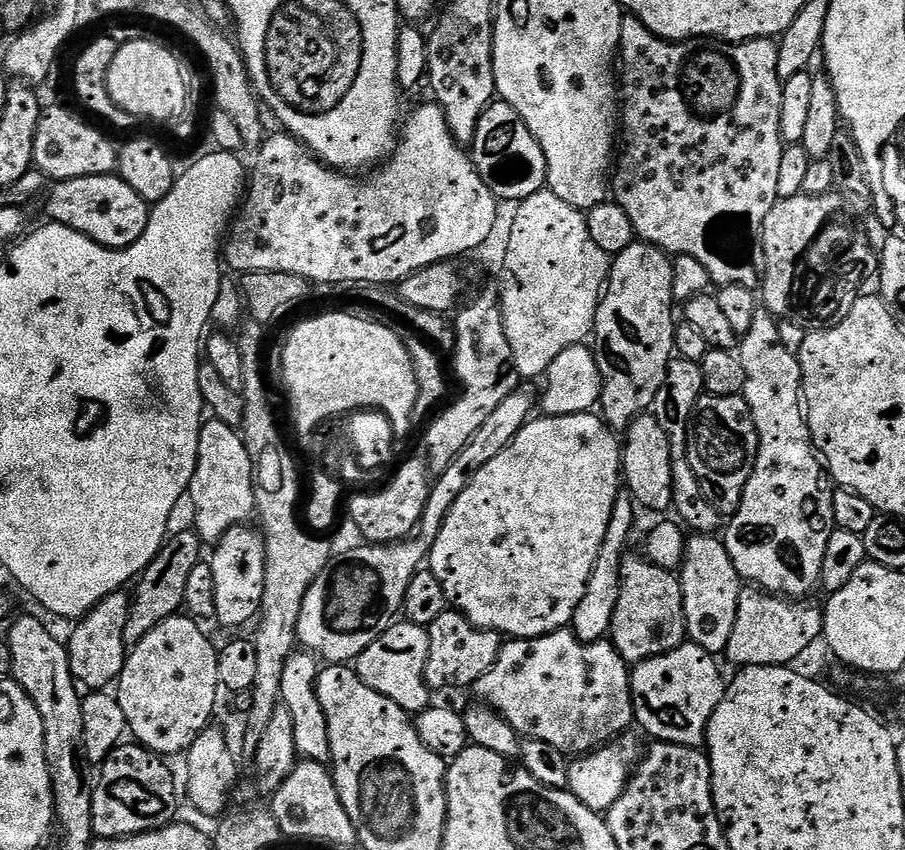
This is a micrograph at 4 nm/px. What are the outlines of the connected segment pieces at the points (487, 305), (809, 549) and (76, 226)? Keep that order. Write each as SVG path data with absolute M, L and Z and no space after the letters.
M484 292L458 312L455 313L456 320L454 319L456 350L451 360L453 359L452 364L456 367L456 380L464 389L448 409L445 407L427 425L428 433L424 436L424 444L428 447L426 463L436 474L446 470L446 466L454 462L462 446L466 446L466 442L470 442L470 438L478 434L482 422L486 422L486 418L494 414L496 407L510 393L516 391L522 380L516 373L514 358L510 354L510 342L506 342L506 330L498 307L497 293Z
M757 307L750 330L746 330L746 334L738 340L738 355L742 370L746 370L746 386L742 395L750 406L760 445L738 510L727 521L722 539L741 581L777 596L804 598L812 587L815 589L819 585L826 542L830 542L830 534L834 530L834 510L832 492L820 481L822 460L812 443L806 412L802 407L804 375L800 369L800 357L786 350L786 345L778 335L779 325L780 320L767 308Z
M86 175L55 183L47 193L47 219L98 241L106 248L129 248L145 233L150 206L119 175Z

